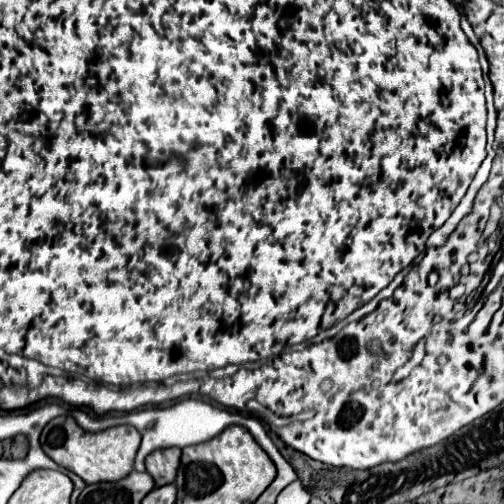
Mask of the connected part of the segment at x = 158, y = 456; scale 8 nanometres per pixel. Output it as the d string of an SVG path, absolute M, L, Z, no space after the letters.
M179 448L157 450L147 458L147 472L153 476L155 486L165 486L165 484L171 484L175 480L179 460L181 460Z

